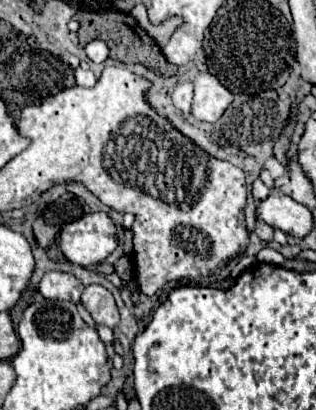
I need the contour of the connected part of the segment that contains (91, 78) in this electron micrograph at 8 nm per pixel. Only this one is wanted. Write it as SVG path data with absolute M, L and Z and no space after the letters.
M77 67L74 71L76 84L81 85L81 87L93 87L95 85L95 75L93 75L93 71L90 71L89 69L79 69Z

